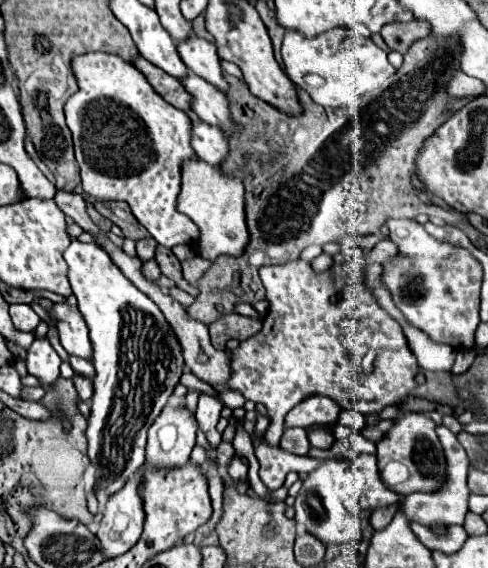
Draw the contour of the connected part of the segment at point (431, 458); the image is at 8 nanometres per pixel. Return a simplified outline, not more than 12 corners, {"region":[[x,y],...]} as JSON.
{"region":[[401,415],[377,443],[377,463],[409,467],[399,495],[445,485],[447,463],[435,423]]}

